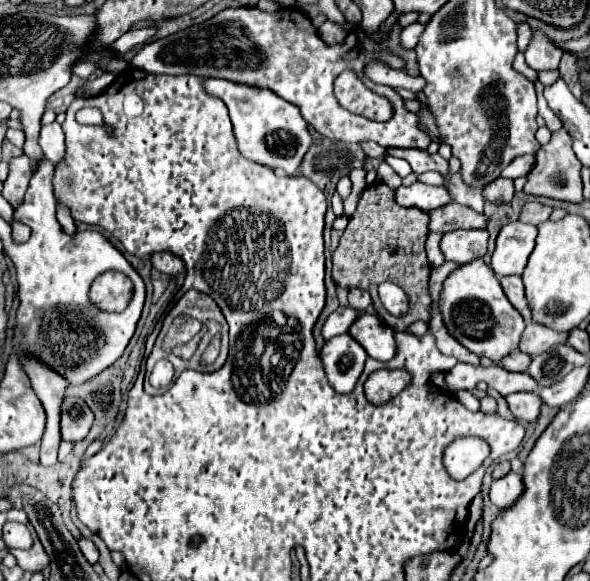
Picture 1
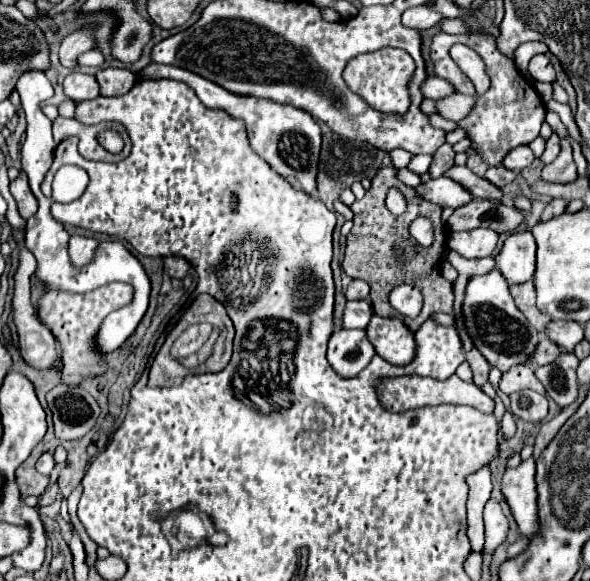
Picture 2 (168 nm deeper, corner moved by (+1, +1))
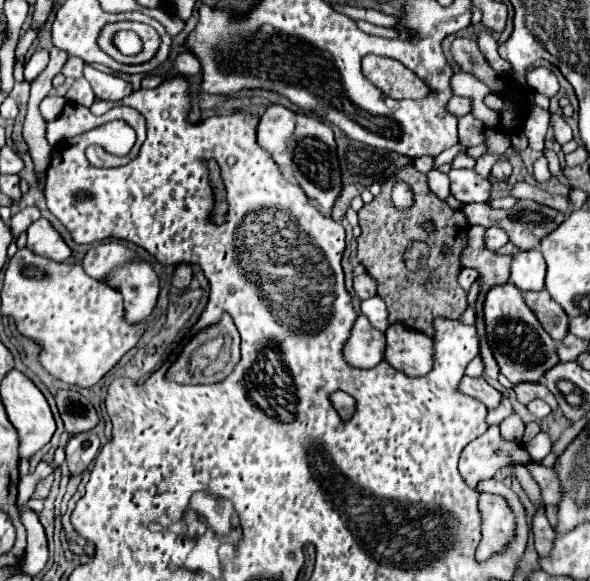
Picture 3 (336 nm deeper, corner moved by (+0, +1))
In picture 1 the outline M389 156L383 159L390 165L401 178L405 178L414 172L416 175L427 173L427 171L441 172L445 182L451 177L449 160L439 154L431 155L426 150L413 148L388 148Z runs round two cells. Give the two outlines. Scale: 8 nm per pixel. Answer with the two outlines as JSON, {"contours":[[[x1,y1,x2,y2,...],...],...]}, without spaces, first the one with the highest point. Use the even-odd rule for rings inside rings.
{"contours":[[[388,148,389,156,404,159,412,166,412,172,416,175,427,173,427,171,441,172,445,182,451,177,449,160,439,154,431,155,426,150,413,148]],[[387,156,382,161,386,162,387,165,390,165,390,167,392,167,401,178,405,178,412,173,412,166,410,166,410,163,404,159]]]}

